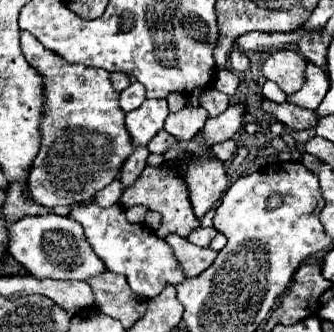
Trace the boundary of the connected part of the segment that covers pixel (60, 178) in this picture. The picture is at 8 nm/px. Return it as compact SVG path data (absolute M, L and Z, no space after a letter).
M22 31L22 53L44 81L44 121L40 123L40 151L28 175L30 197L44 205L88 203L96 191L110 185L122 163L134 151L124 125L120 93L110 83L110 73L86 65L70 65L50 53L34 35Z

